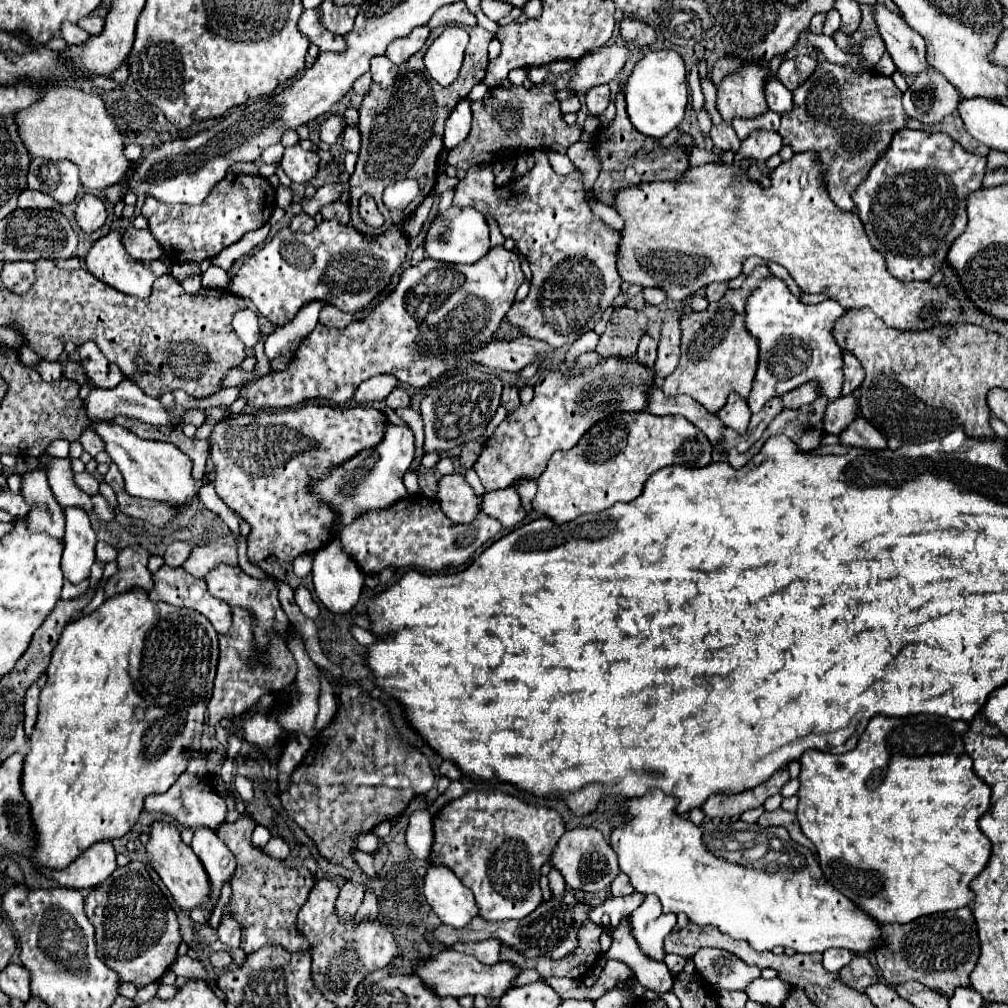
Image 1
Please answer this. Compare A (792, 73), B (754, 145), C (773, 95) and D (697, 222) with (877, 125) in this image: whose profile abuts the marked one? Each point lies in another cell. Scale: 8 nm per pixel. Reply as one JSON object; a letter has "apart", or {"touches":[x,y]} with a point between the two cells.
{"A":{"touches":[806,79]},"B":{"touches":[780,136]},"C":{"touches":[792,104]},"D":{"touches":[822,180]}}

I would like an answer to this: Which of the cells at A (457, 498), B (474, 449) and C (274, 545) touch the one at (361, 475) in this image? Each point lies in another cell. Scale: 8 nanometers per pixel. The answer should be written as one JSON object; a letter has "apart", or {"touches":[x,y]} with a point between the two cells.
{"A":"apart","B":"apart","C":{"touches":[336,467]}}

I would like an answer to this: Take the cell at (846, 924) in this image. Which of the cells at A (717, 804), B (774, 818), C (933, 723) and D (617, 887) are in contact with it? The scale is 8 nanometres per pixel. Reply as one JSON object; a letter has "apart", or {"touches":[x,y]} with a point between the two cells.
{"A":{"touches":[719,818]},"B":{"touches":[789,835]},"C":{"touches":[841,891]},"D":{"touches":[629,880]}}

